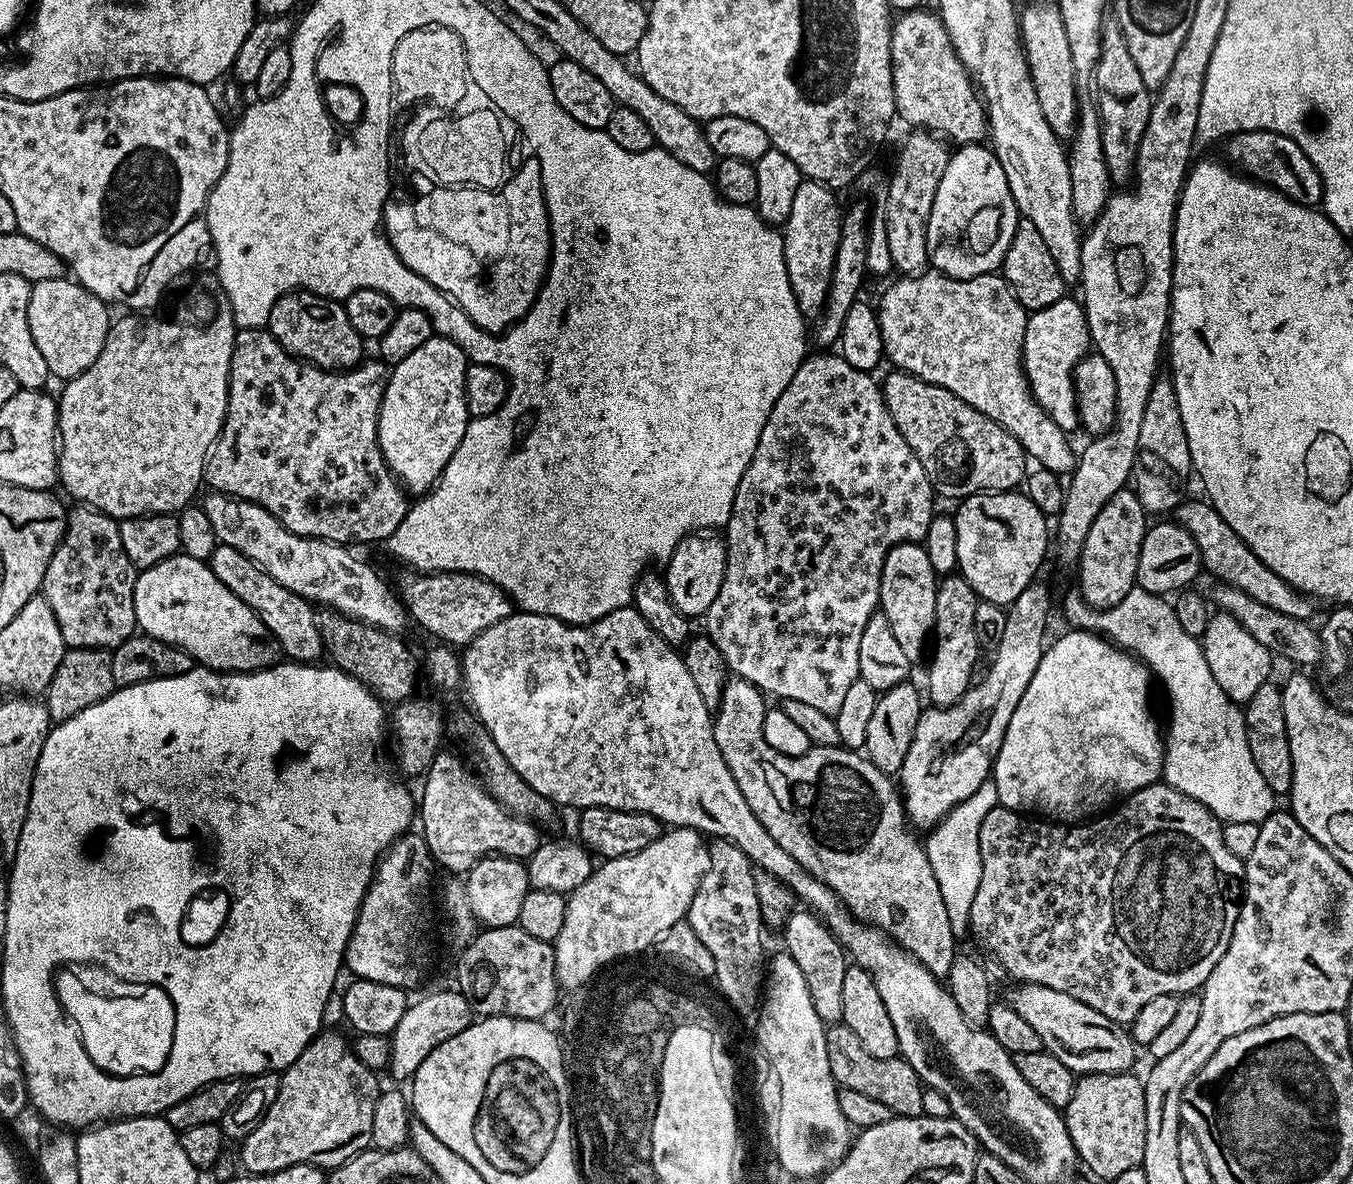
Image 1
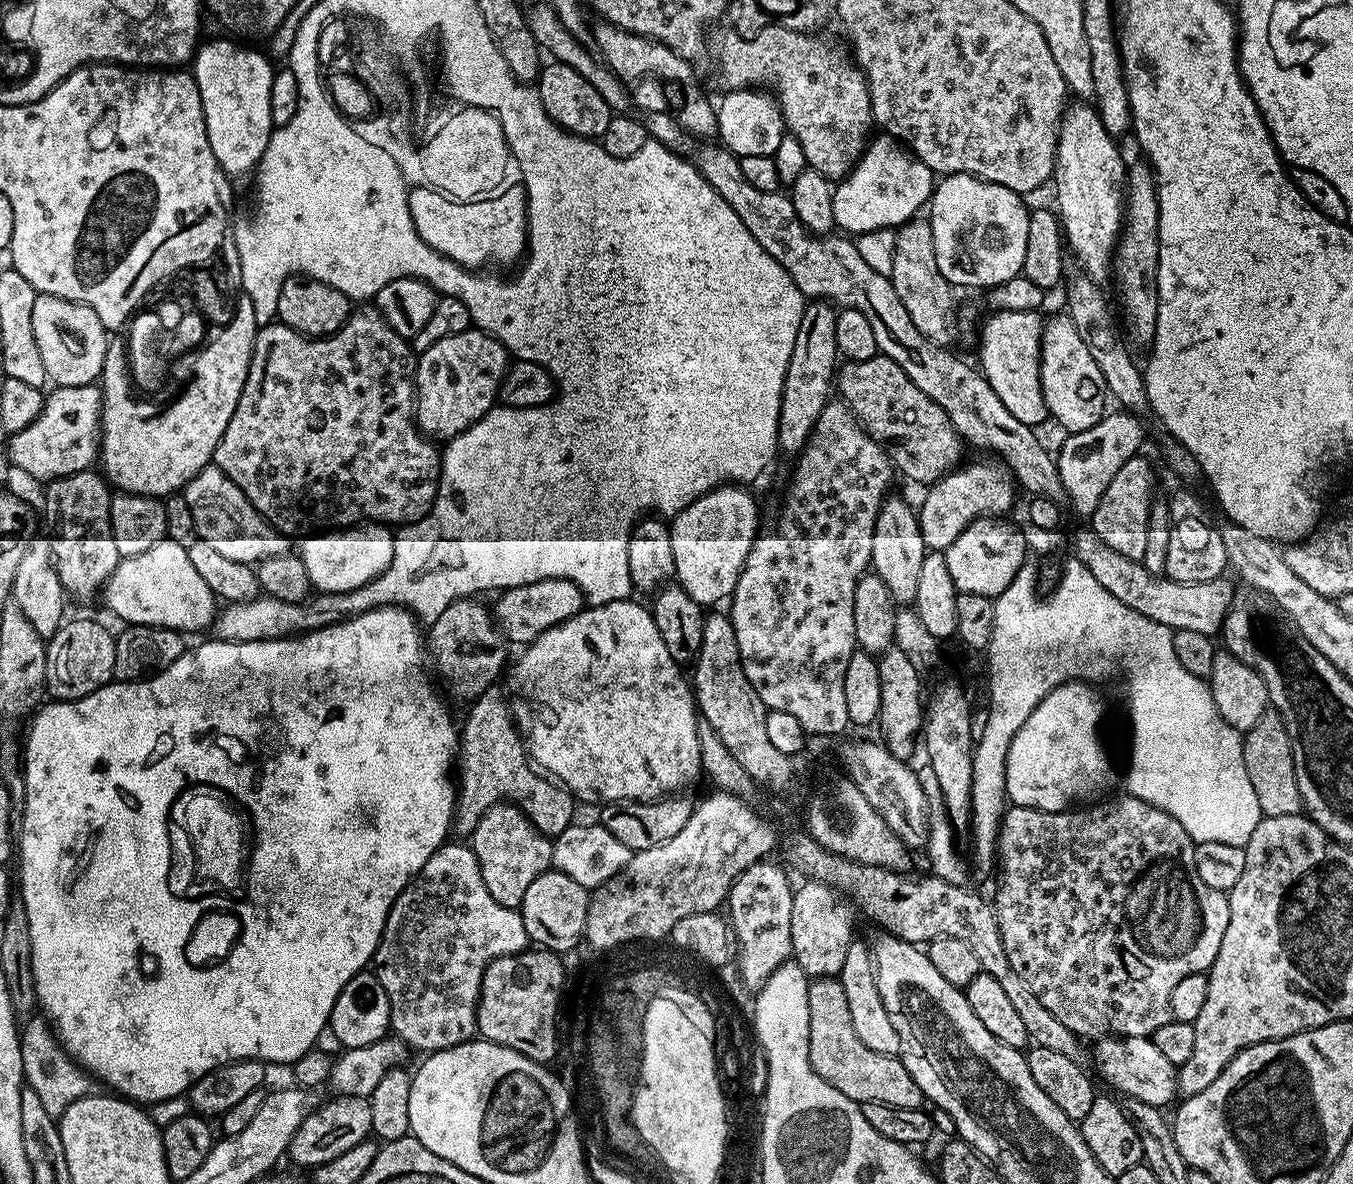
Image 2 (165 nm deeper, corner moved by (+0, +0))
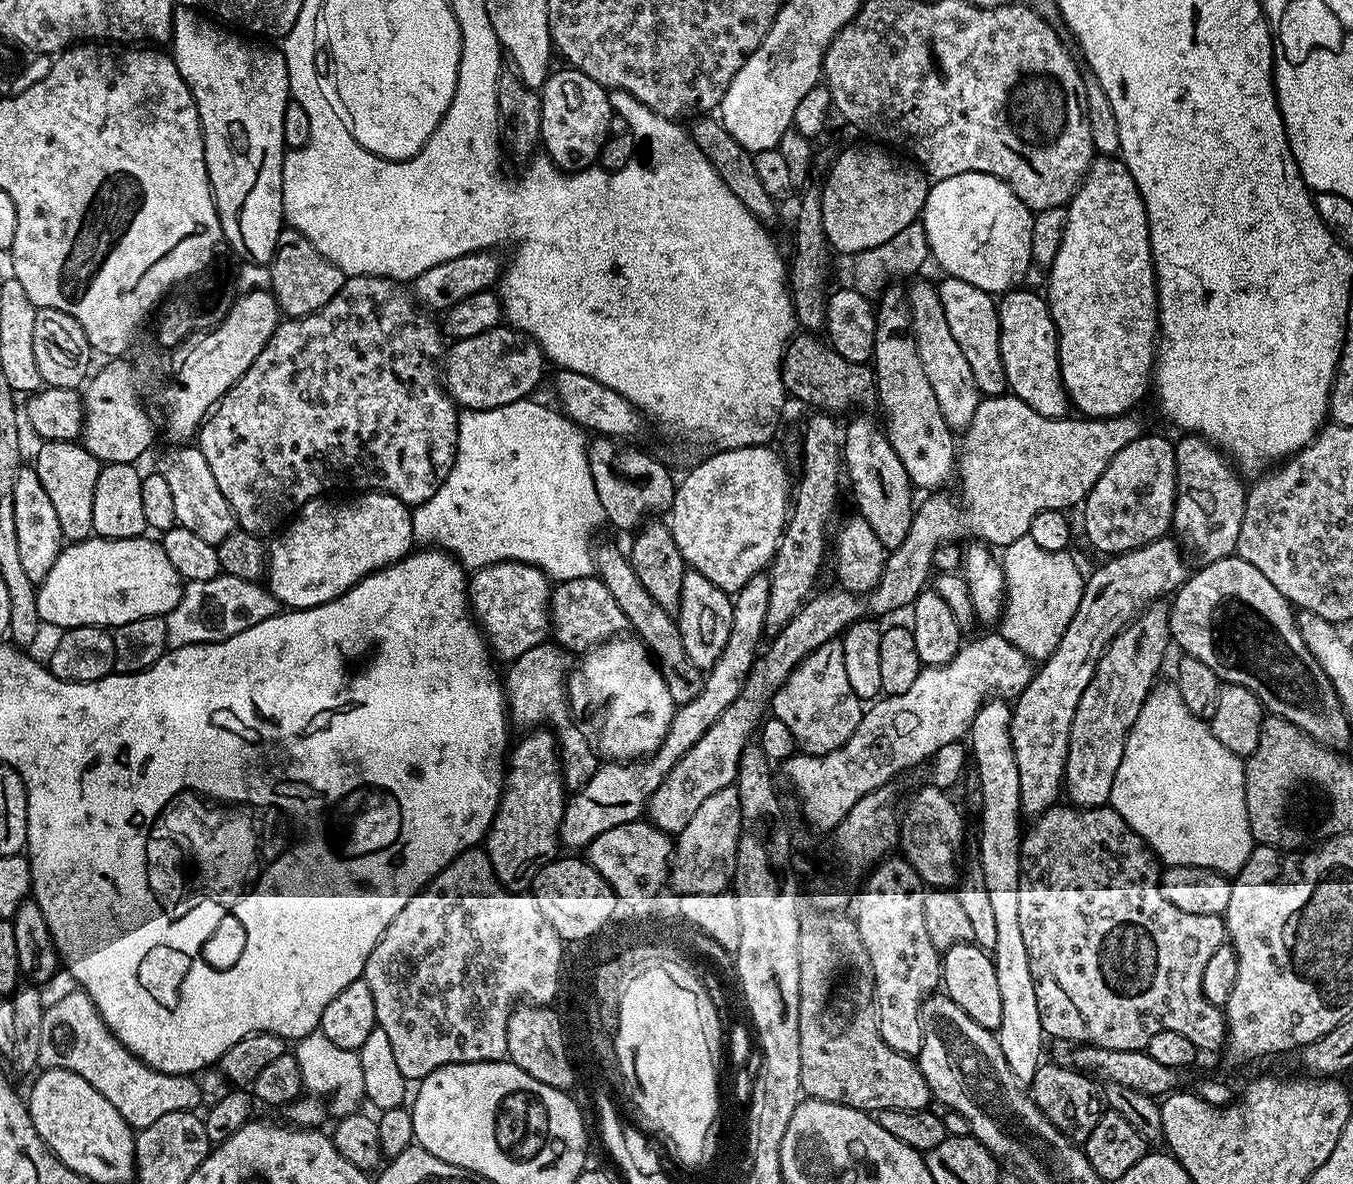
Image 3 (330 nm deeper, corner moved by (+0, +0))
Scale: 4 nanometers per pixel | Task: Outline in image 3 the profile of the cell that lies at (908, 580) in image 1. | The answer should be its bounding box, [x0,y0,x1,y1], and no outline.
[842,416,914,550]

